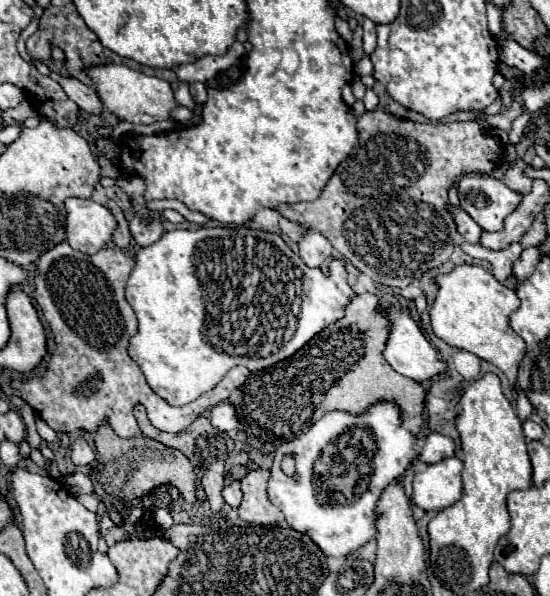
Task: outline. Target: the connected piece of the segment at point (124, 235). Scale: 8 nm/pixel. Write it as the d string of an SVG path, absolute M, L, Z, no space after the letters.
M107 201L107 207L111 209L111 213L115 215L115 219L117 219L117 223L119 223L119 227L117 227L115 235L113 235L113 241L115 241L115 245L117 245L119 249L127 249L127 247L131 247L129 223L127 223L127 219L125 219L125 215L123 215L121 207L119 207L115 201Z

